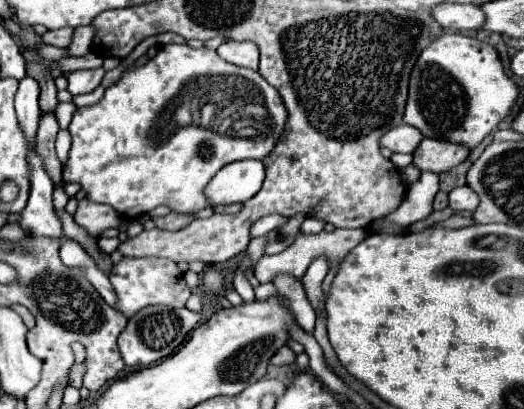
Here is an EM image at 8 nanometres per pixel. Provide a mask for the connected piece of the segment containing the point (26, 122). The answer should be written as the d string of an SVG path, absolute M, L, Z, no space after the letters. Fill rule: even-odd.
M24 76L18 84L18 92L16 92L16 114L18 114L18 122L28 138L28 142L34 146L34 136L36 136L36 128L38 128L38 120L40 120L40 112L38 112L38 92L40 86L34 78Z

